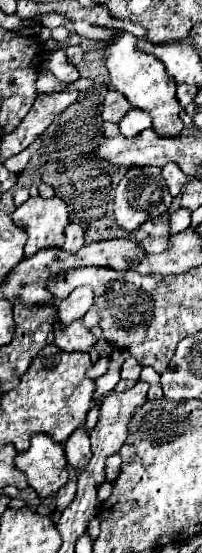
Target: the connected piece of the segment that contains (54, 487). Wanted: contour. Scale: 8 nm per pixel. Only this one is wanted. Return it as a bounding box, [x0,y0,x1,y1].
[16,434,68,498]

